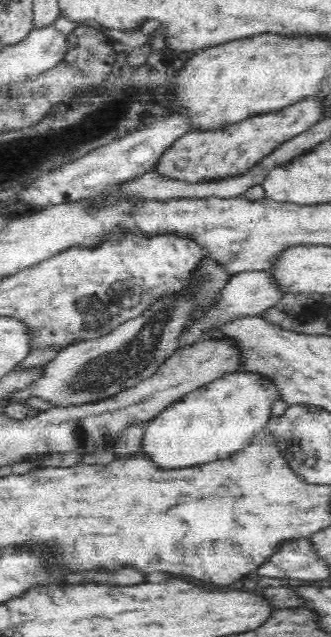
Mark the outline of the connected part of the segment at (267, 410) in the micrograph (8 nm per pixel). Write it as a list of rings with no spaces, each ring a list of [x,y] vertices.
[[[234,373],[187,393],[143,427],[140,455],[159,470],[185,468],[225,458],[249,445],[251,438],[273,416],[271,403],[280,396],[260,378]]]

